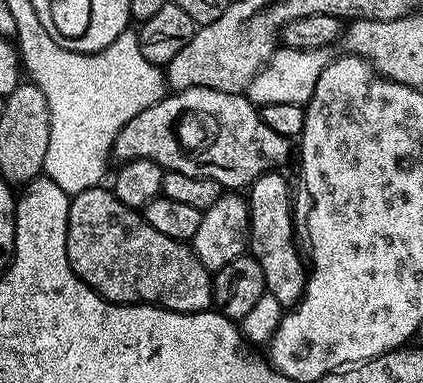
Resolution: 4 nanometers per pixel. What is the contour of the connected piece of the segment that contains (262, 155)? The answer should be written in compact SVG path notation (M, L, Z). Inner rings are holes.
M183 88L141 110L133 122L125 122L115 139L113 156L119 162L147 158L168 172L213 178L224 189L243 190L266 172L282 169L291 156L291 144L288 137L265 126L260 109L246 95Z

